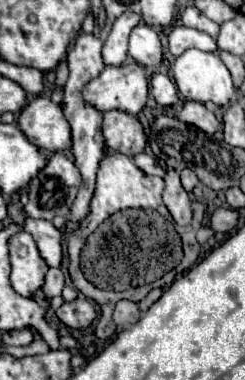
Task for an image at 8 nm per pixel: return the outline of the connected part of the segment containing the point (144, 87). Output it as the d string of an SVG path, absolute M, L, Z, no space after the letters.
M131 61L119 67L105 67L97 79L85 87L87 103L99 111L121 109L129 115L141 113L149 95L149 77L145 67Z

